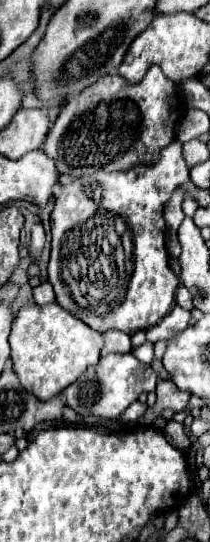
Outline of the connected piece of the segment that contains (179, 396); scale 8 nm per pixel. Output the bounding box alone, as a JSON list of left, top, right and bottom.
[137,380,190,426]

